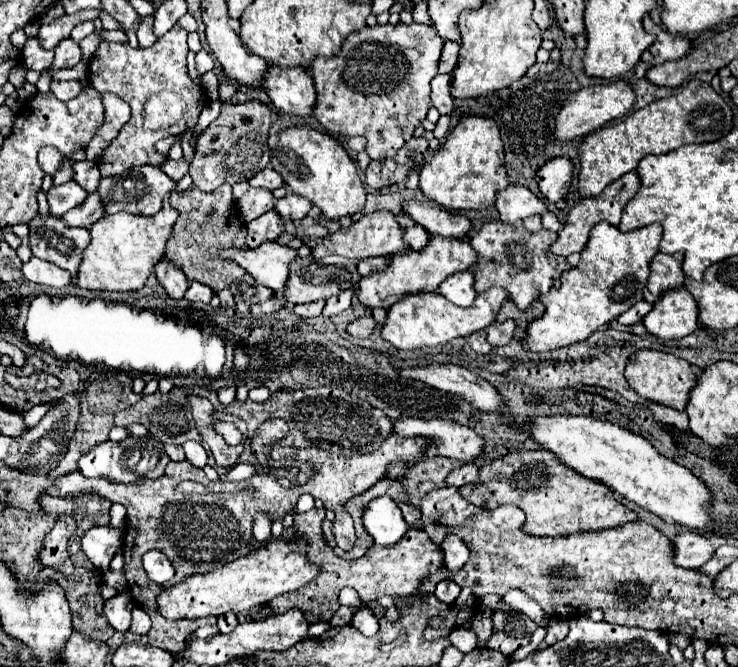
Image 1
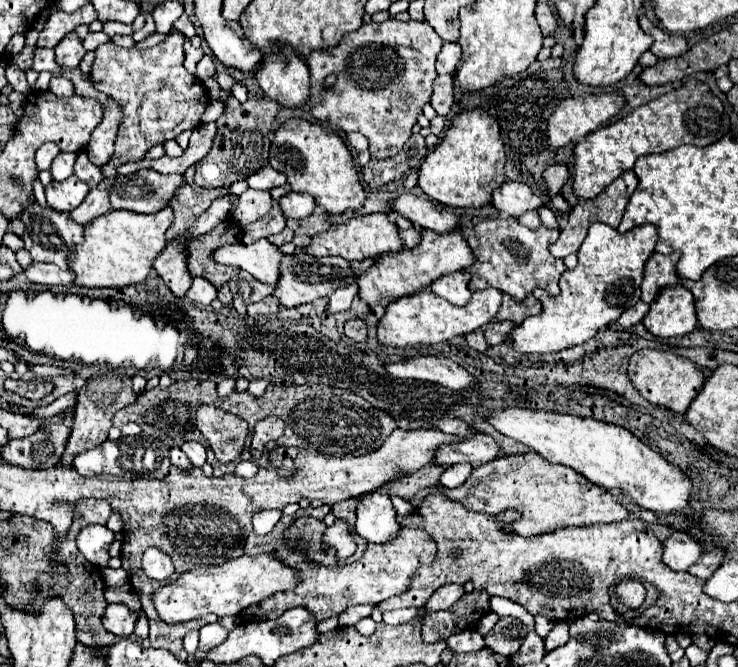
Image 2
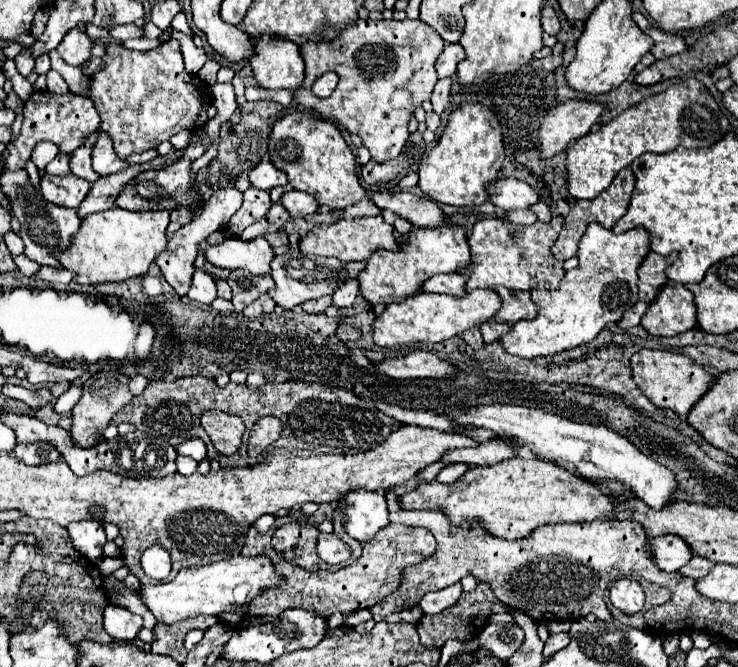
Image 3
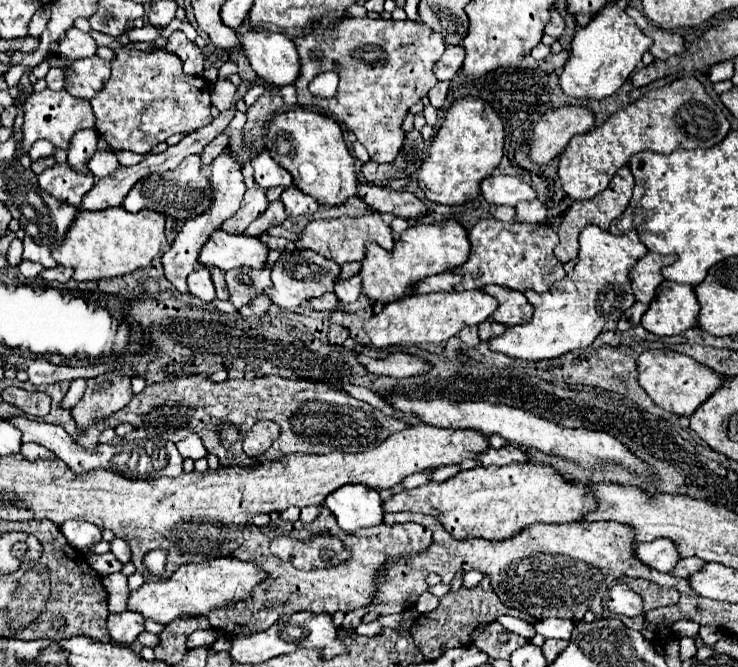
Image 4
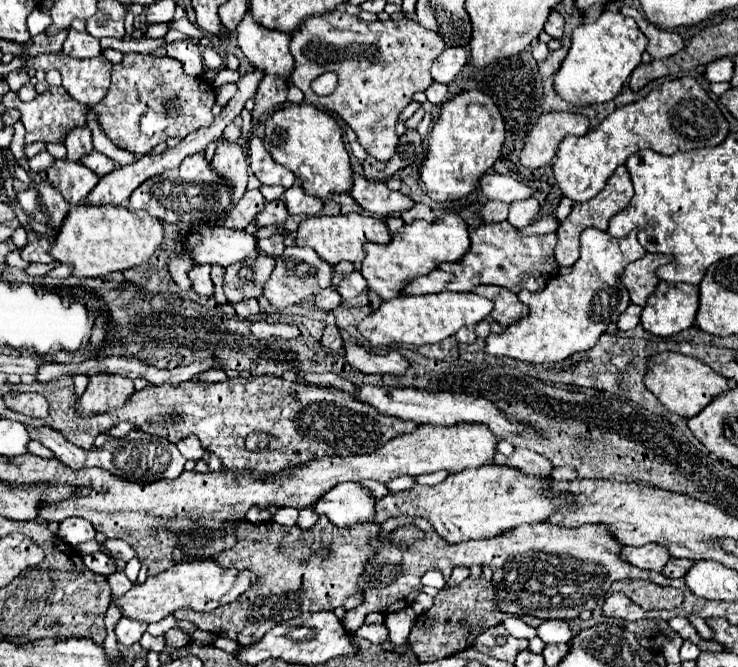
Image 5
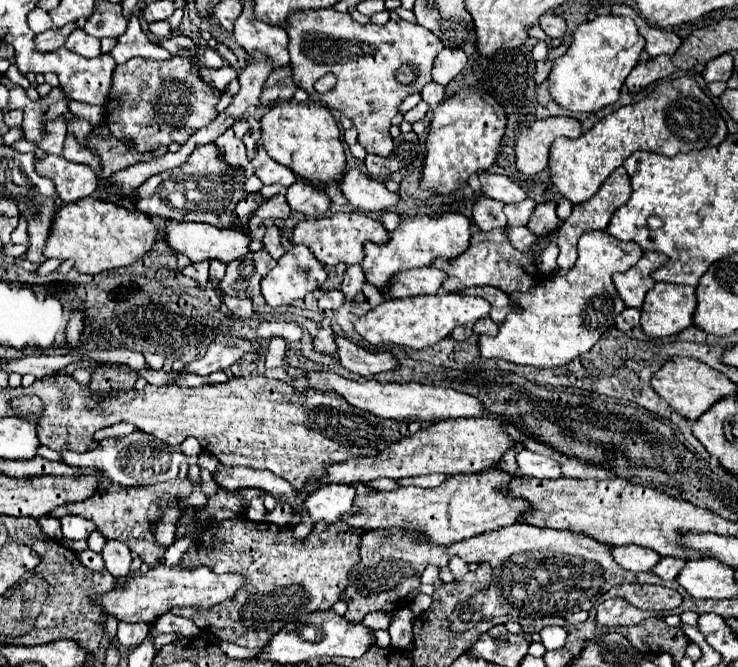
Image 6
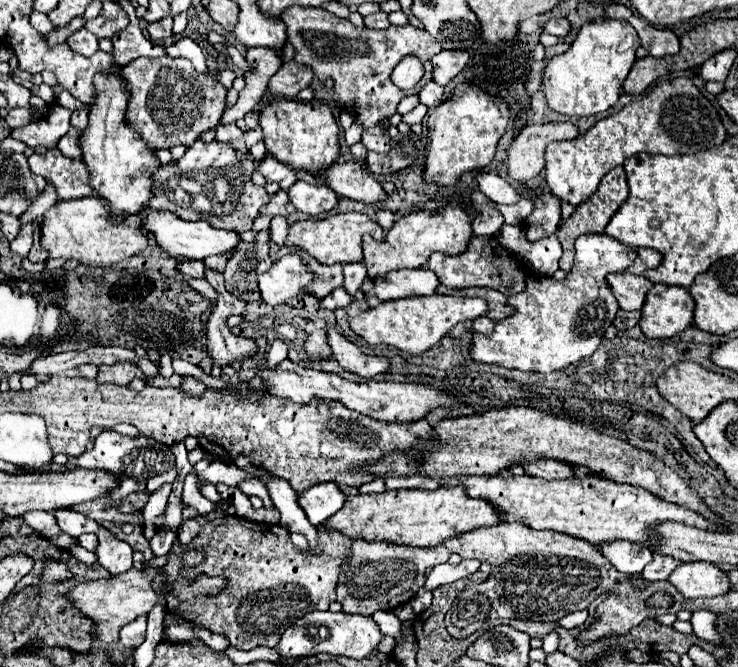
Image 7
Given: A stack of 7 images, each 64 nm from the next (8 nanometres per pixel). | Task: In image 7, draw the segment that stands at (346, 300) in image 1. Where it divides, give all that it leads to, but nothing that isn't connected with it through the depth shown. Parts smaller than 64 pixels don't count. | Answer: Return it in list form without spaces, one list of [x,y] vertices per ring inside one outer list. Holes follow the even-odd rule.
[[[352,262],[352,264],[344,264],[344,288],[348,294],[356,294],[366,278],[366,268],[362,262]]]

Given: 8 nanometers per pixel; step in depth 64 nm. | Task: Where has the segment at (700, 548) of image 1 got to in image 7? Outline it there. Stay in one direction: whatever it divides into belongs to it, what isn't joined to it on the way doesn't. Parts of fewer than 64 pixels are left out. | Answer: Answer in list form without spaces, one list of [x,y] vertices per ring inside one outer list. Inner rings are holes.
[[[614,540],[596,546],[600,548],[602,556],[606,556],[612,562],[612,566],[618,568],[618,572],[622,574],[640,574],[644,566],[652,560],[652,552],[636,542]]]

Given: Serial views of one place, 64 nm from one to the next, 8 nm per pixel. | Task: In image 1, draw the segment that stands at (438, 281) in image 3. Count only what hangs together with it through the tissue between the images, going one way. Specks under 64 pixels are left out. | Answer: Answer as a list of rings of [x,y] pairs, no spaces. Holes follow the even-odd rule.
[[[464,270],[464,272],[456,272],[452,278],[444,280],[444,284],[440,284],[440,288],[436,292],[442,294],[444,298],[448,298],[456,306],[470,306],[476,298],[472,284],[474,284],[474,274]]]

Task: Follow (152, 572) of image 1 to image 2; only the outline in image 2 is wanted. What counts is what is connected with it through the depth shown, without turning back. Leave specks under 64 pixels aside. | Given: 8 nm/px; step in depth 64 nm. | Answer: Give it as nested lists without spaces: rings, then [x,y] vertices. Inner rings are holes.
[[[148,548],[142,556],[142,570],[152,580],[168,580],[174,574],[172,560],[166,552],[160,552],[158,548]]]

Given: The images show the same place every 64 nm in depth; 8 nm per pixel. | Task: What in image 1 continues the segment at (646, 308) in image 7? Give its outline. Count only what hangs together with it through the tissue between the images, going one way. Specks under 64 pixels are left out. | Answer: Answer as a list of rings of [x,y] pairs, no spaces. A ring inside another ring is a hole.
[[[680,286],[664,292],[644,316],[644,326],[650,334],[664,340],[678,340],[698,328],[698,308],[692,294]]]

